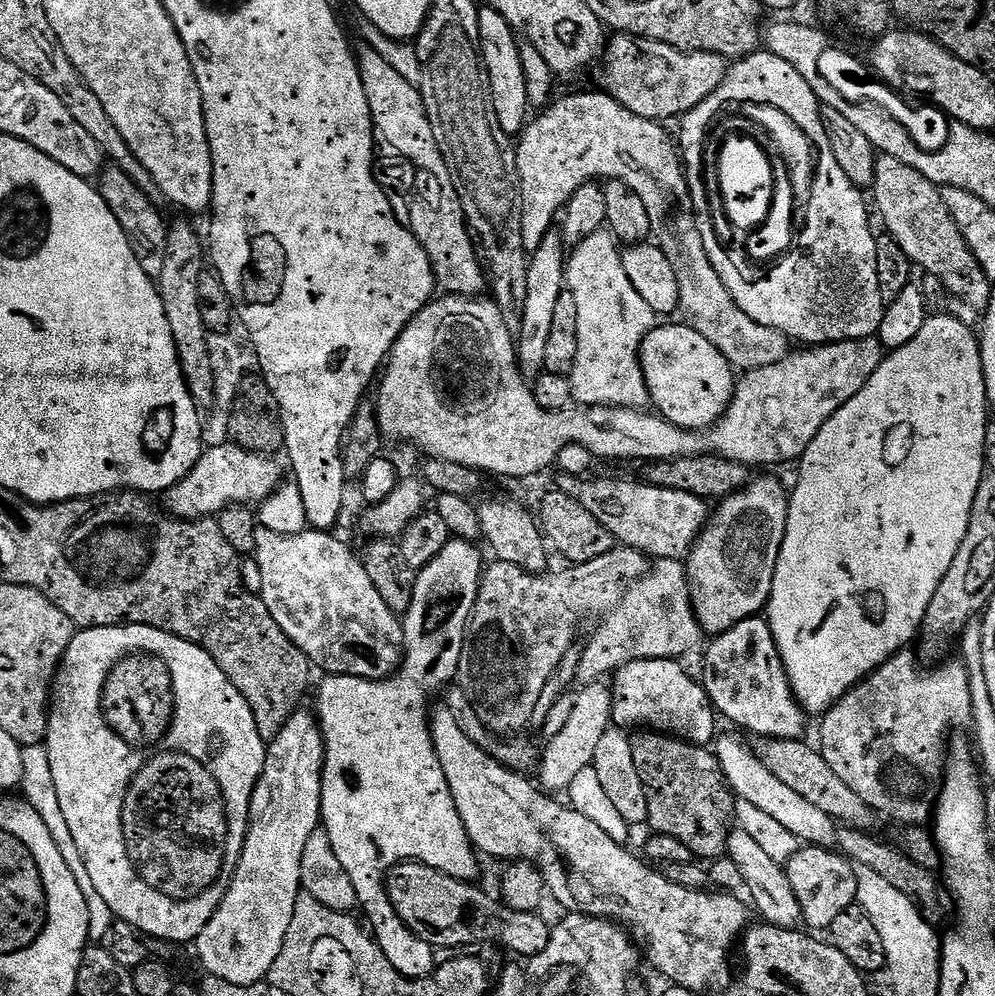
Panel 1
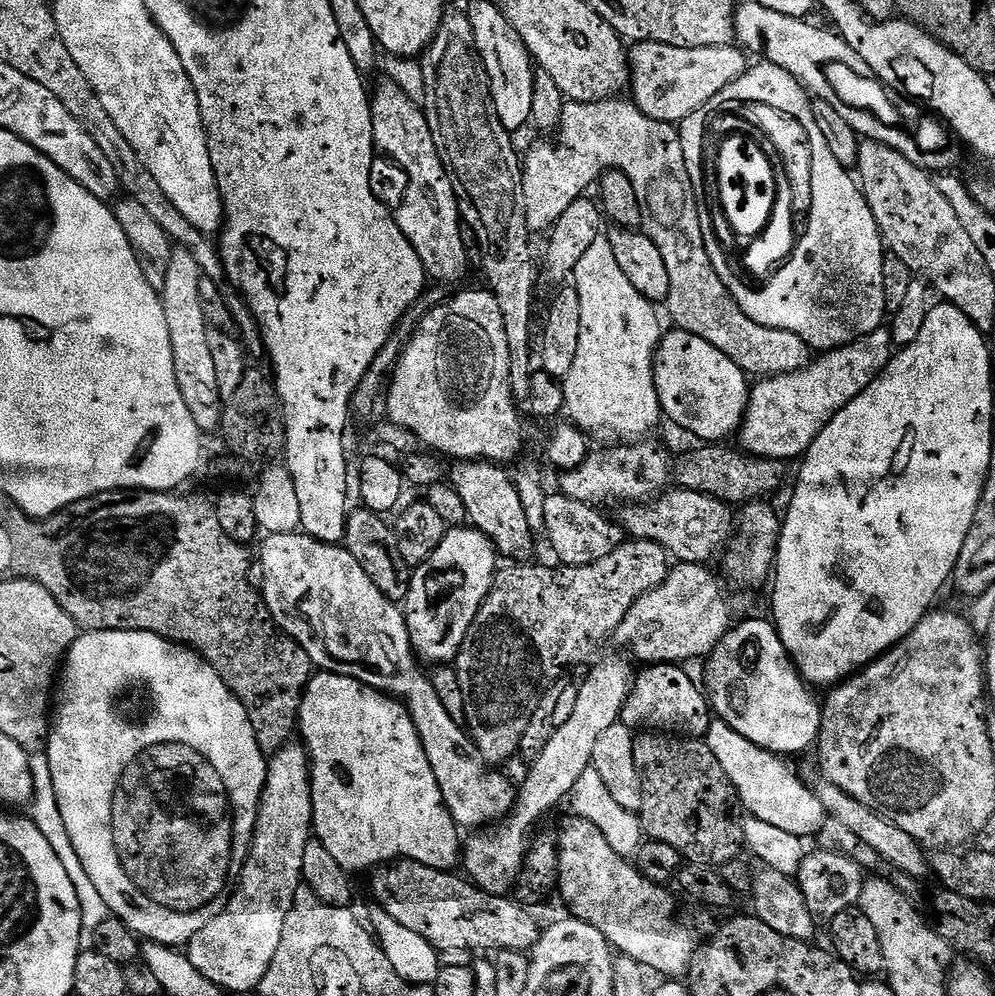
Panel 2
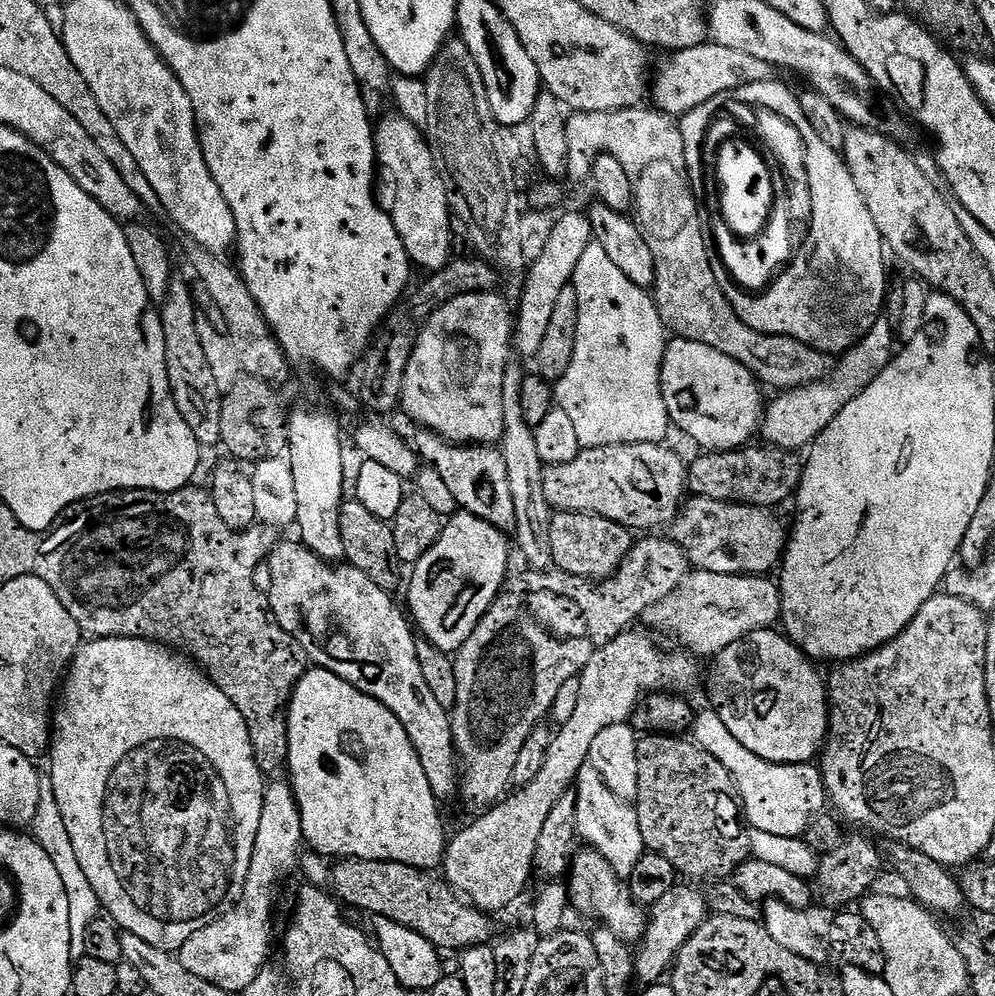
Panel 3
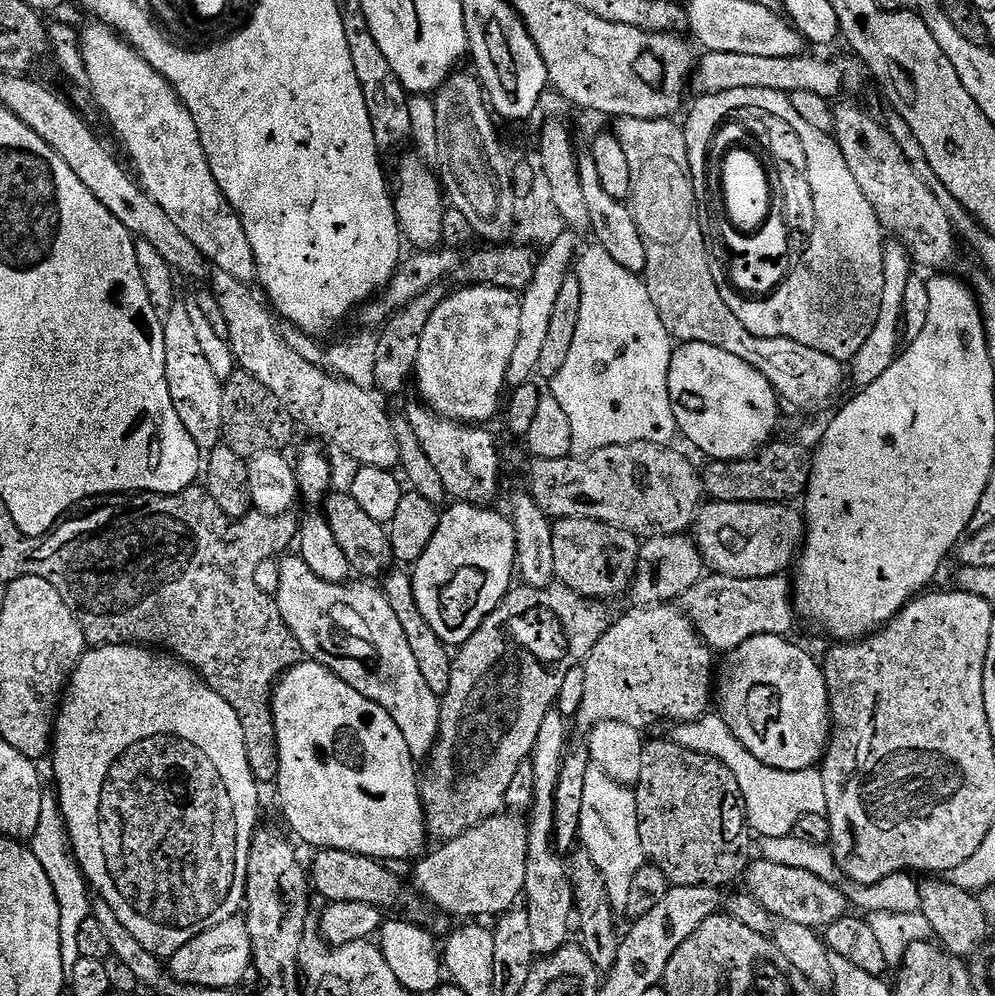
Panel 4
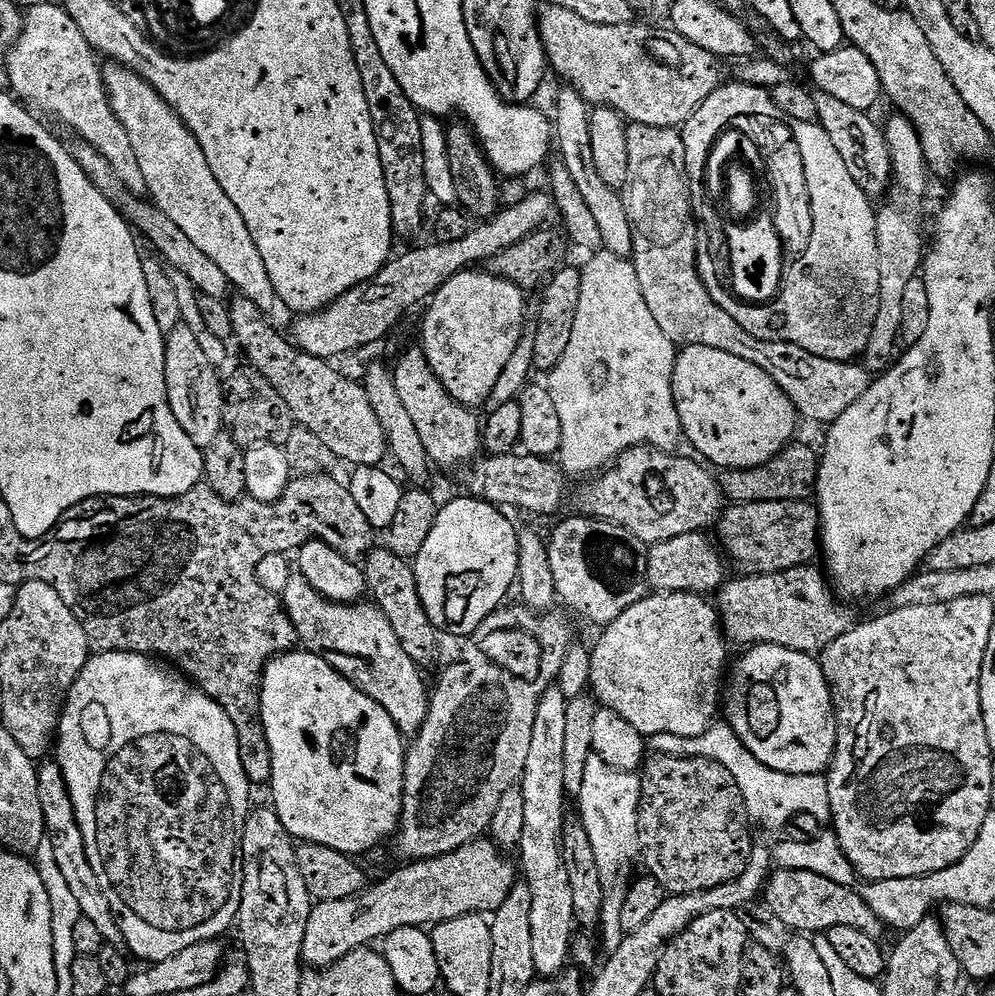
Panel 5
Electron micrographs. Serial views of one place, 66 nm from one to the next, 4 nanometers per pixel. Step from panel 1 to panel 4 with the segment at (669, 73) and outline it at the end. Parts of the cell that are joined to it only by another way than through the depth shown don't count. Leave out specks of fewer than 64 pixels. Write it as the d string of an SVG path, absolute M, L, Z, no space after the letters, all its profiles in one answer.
M704 52L694 72L694 88L696 84L700 96L715 96L726 90L778 90L789 94L810 90L810 94L825 98L838 95L844 88L844 79L852 72L851 66L840 60L819 60L808 55L757 58L755 54Z

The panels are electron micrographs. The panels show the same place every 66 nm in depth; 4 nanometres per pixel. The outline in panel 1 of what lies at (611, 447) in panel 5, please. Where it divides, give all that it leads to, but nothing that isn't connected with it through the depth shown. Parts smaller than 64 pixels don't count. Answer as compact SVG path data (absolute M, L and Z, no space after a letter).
M601 230L590 234L571 249L566 260L566 288L574 294L578 306L578 358L574 358L572 398L577 405L586 408L635 408L649 407L648 387L640 365L640 344L657 327L658 317L650 306L646 306L634 290L626 270L622 270L621 245L611 231Z

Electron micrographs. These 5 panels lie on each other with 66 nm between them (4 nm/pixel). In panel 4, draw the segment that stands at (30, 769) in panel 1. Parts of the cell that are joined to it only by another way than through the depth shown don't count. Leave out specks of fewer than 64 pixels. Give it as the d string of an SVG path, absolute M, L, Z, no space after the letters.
M45 790L42 794L42 818L38 818L38 830L31 838L30 847L34 858L42 862L42 870L46 870L46 878L50 878L50 886L54 886L54 894L58 898L58 910L62 914L62 966L71 970L74 962L80 960L78 954L78 934L82 930L82 922L93 915L93 897L89 885L72 854L72 846L68 838L68 828L64 825L64 816L60 813L59 801L53 791Z

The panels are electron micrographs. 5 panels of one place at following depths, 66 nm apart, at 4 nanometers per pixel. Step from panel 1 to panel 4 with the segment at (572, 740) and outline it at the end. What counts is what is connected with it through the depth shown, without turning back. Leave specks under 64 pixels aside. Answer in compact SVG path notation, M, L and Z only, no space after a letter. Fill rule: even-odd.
M671 603L632 606L629 609L625 616L620 616L617 620L615 617L609 623L606 634L598 638L594 650L590 650L587 660L583 661L586 691L582 694L580 711L574 717L575 723L580 723L584 730L591 730L598 722L626 722L626 726L647 730L659 720L687 722L705 715L714 696L712 649L696 633L696 628L687 615ZM523 815L491 816L489 820L484 820L478 826L466 830L458 838L443 841L437 848L440 848L437 852L429 851L415 865L416 888L434 907L441 908L452 916L468 916L464 918L484 918L480 916L499 918L505 912L511 912L517 907L518 901L524 895L528 857L528 822Z

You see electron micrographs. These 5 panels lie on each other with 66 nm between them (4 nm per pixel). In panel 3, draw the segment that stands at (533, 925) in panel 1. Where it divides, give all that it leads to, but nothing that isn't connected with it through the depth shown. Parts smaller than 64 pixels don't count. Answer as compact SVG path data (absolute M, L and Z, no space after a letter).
M340 858L331 865L331 891L337 901L349 909L361 908L364 912L372 912L373 917L385 916L387 920L398 922L410 931L422 934L432 943L433 949L456 948L463 950L478 944L488 944L489 913L481 908L475 908L465 902L439 875L423 868L412 868L408 864L399 864L393 860L358 860L355 858Z

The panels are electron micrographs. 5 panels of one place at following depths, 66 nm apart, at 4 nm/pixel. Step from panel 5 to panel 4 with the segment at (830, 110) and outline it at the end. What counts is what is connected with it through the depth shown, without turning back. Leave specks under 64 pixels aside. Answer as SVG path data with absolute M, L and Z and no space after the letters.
M837 103L832 114L832 132L850 174L854 174L854 182L858 182L858 190L874 206L881 229L888 234L893 232L917 265L936 268L932 270L951 269L948 267L956 260L958 235L944 209L945 201L932 193L931 183L914 172L902 148L883 125L863 107Z

